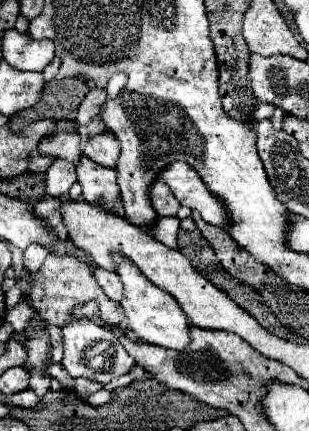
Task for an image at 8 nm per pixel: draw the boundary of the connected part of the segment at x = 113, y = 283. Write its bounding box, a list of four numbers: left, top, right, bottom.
[92,267,124,303]

